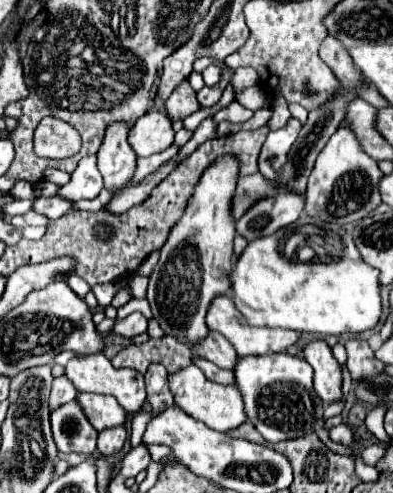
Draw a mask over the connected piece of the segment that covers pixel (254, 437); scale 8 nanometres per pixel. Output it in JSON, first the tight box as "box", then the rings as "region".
{"box":[228,421,269,445],"region":[[[245,421],[245,425],[239,425],[237,429],[231,429],[231,431],[228,432],[228,435],[233,435],[233,437],[243,437],[243,439],[249,439],[249,441],[255,441],[255,443],[269,445],[269,441],[265,441],[265,439],[261,437],[261,433],[259,433],[249,421]]]}

